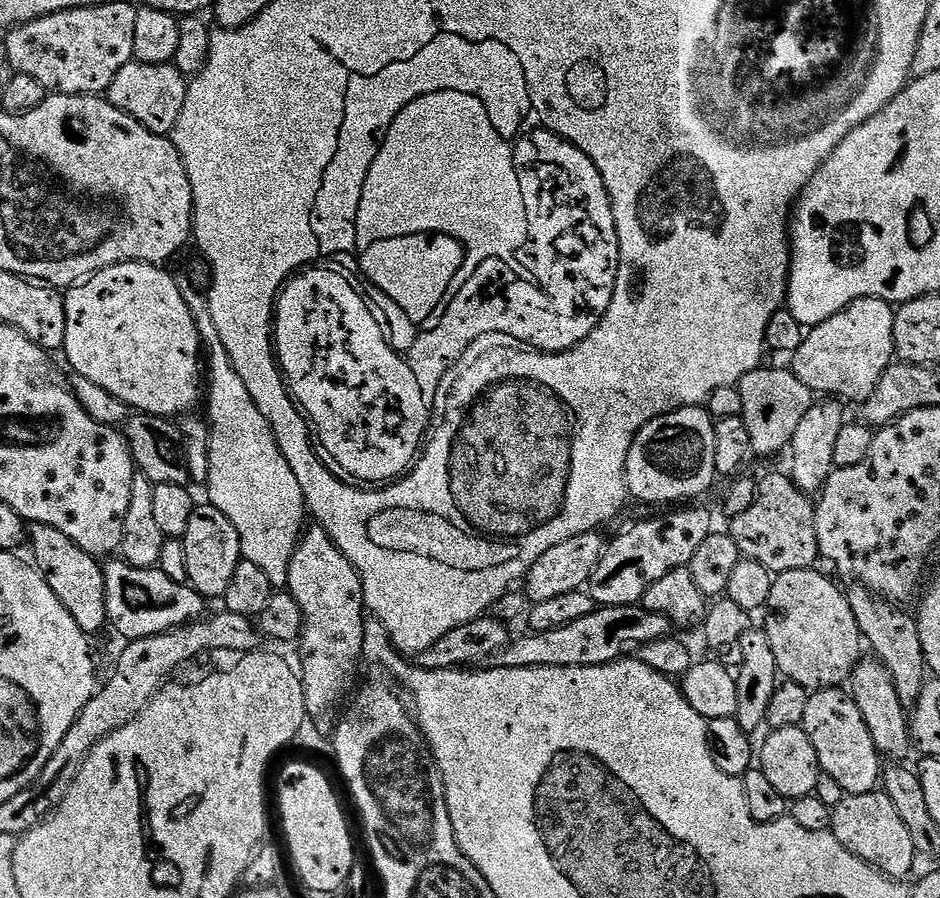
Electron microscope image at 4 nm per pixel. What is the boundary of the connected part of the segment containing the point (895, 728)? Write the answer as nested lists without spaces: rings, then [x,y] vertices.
[[[876,658],[861,659],[856,669],[852,671],[850,694],[856,700],[858,710],[862,710],[862,718],[866,718],[870,738],[874,738],[874,746],[881,757],[892,762],[903,761],[905,759],[903,756],[914,748],[910,712],[902,698],[898,698],[898,690],[894,686],[894,678],[890,678],[890,670]]]

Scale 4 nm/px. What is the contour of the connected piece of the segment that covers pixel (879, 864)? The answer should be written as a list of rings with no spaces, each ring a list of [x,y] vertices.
[[[877,790],[866,794],[845,795],[842,802],[832,810],[831,834],[846,846],[850,854],[877,868],[885,876],[893,880],[903,881],[904,876],[912,872],[918,853],[914,846],[914,838],[910,838],[910,830],[906,830],[906,822],[898,815],[894,802],[883,792]]]

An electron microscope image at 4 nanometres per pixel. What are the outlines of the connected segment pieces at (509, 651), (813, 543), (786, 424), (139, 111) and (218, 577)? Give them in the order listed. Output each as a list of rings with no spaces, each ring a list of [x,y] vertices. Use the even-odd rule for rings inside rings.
[[[627,604],[621,608],[597,607],[595,612],[586,614],[586,618],[578,618],[578,622],[570,622],[558,630],[545,632],[529,631],[528,636],[509,639],[505,648],[494,654],[490,664],[493,668],[541,668],[542,666],[598,666],[599,664],[613,664],[625,654],[635,653],[644,644],[660,640],[673,631],[674,625],[662,614],[654,614],[649,608]]]
[[[772,472],[758,484],[756,501],[750,510],[731,517],[726,531],[738,542],[738,550],[745,560],[757,560],[773,574],[810,568],[821,559],[818,530],[814,530],[816,505],[809,493],[793,482],[791,475]]]
[[[761,366],[743,376],[738,385],[742,394],[742,416],[750,434],[750,446],[759,456],[776,456],[787,449],[794,438],[794,430],[802,422],[806,410],[814,403],[814,393],[787,367]]]
[[[133,59],[131,64],[122,66],[122,70],[114,74],[114,82],[110,82],[106,98],[118,106],[118,110],[130,114],[130,118],[152,132],[168,134],[178,122],[178,114],[182,114],[182,106],[186,106],[188,86],[189,81],[177,70],[175,63],[144,64]]]
[[[204,502],[194,510],[190,526],[186,526],[186,534],[182,539],[186,550],[188,583],[202,597],[222,598],[242,559],[240,539],[238,530],[234,530],[234,522],[230,522],[230,518],[226,518],[226,514],[222,514],[222,510],[218,510],[213,504]]]

